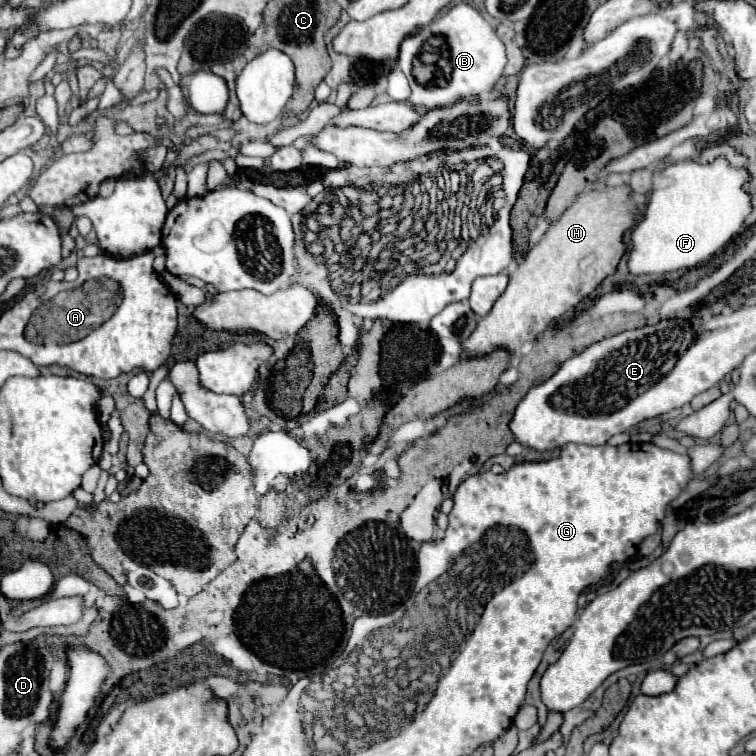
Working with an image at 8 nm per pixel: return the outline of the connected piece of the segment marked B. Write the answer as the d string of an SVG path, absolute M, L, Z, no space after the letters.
M469 3L451 7L441 17L425 25L417 35L409 35L401 43L397 69L401 69L411 85L411 103L423 109L451 107L457 101L491 93L503 75L507 63L503 41L495 29Z

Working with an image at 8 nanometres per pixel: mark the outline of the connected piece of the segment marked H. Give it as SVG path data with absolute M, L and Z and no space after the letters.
M627 185L605 187L581 195L549 225L538 245L527 251L489 315L481 317L471 337L461 343L463 357L479 359L497 349L507 349L511 357L517 357L525 341L543 333L551 321L573 309L595 291L605 277L615 273L625 251L623 233L635 225L635 215L637 205L631 203Z

